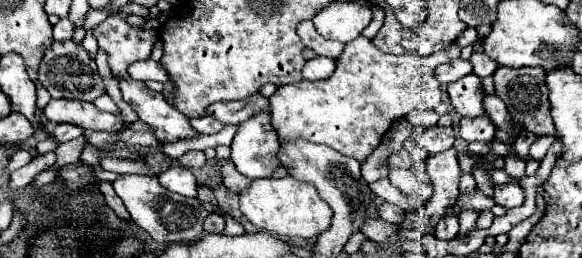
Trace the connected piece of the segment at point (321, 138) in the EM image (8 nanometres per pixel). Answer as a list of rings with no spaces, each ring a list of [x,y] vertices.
[[[359,36],[345,44],[331,78],[319,82],[301,80],[297,84],[281,86],[269,98],[271,124],[281,140],[303,138],[325,144],[363,164],[397,118],[407,116],[411,110],[433,110],[439,106],[443,92],[435,78],[435,68],[457,56],[459,46],[455,42],[443,52],[417,58],[383,54],[375,48],[371,38]]]

